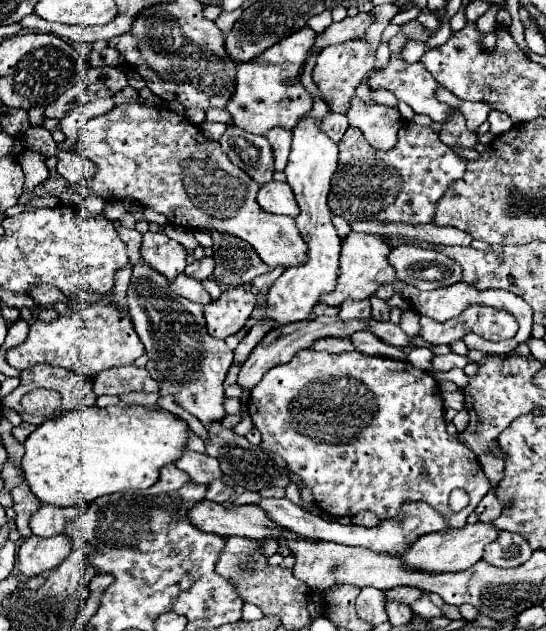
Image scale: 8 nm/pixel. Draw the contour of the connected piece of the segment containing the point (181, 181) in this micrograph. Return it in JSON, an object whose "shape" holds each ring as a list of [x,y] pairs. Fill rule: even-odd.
{"shape":[[[127,103],[117,105],[107,115],[89,119],[81,129],[75,143],[75,151],[97,165],[97,171],[91,179],[83,179],[79,185],[89,189],[89,195],[101,197],[101,199],[131,199],[139,203],[141,207],[151,207],[157,213],[165,215],[171,225],[183,227],[189,231],[221,231],[235,235],[243,241],[247,241],[263,263],[269,267],[295,267],[303,265],[307,261],[307,245],[295,227],[295,219],[283,217],[283,215],[271,215],[265,213],[255,197],[259,191],[259,185],[247,177],[239,167],[235,167],[223,153],[221,145],[213,139],[207,139],[193,123],[189,123],[183,115],[157,109],[157,107],[145,107],[141,103]]]}

